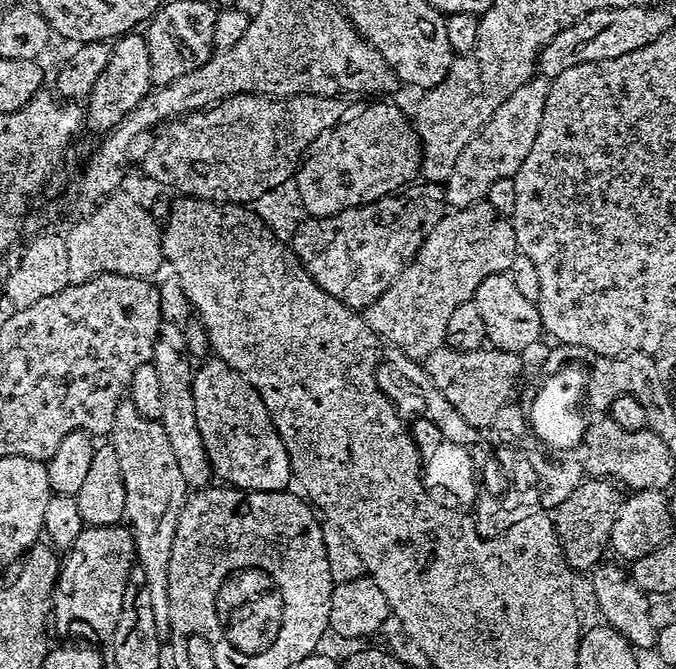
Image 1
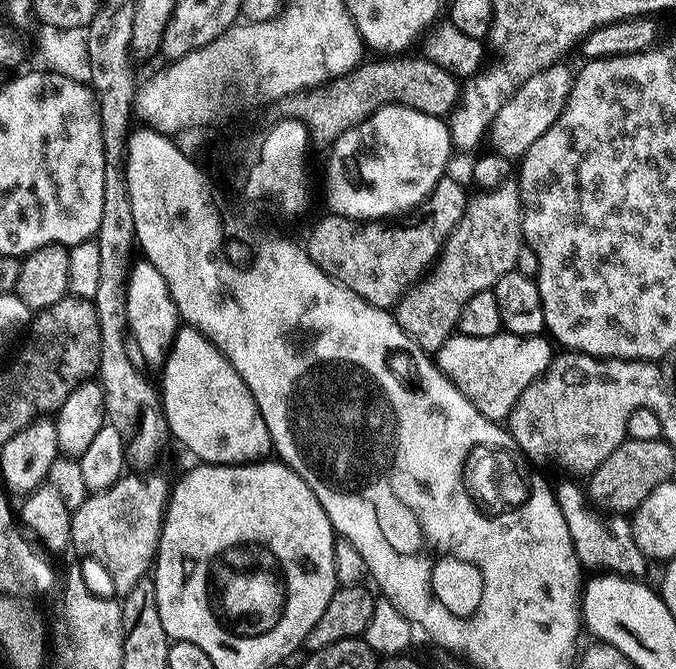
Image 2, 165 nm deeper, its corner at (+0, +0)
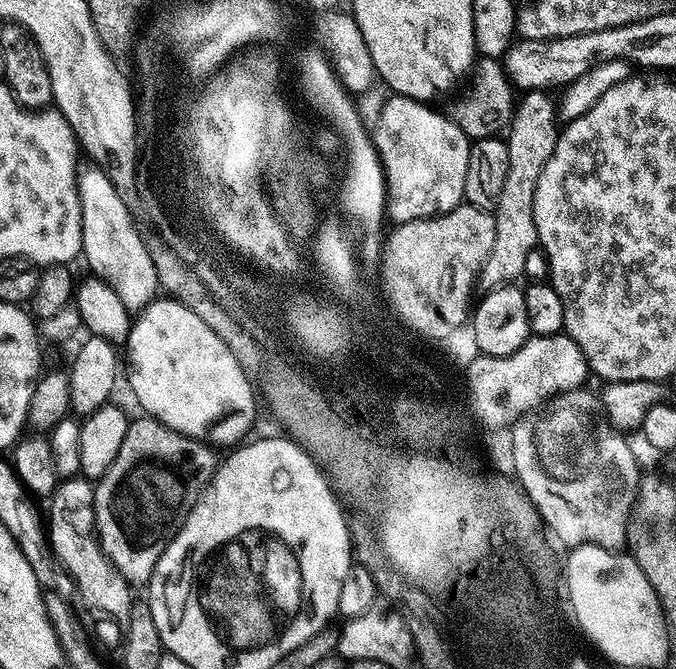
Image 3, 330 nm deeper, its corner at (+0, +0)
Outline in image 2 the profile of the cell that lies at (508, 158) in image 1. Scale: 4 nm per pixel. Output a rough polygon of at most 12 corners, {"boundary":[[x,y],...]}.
{"boundary":[[573,69],[526,78],[498,110],[491,147],[523,157],[562,114]]}

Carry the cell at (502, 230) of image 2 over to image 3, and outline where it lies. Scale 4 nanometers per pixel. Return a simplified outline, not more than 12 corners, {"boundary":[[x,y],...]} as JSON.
{"boundary":[[544,90],[507,125],[508,177],[494,205],[481,293],[524,276],[537,247],[534,190],[558,135]]}

